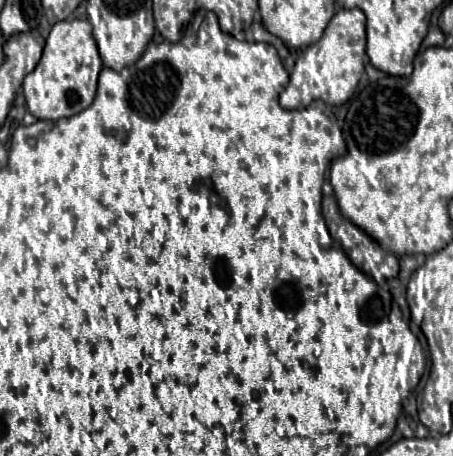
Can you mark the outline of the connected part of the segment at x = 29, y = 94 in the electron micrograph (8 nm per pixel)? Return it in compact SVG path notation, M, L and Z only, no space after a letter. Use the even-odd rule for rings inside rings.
M70 19L54 23L42 51L42 59L36 69L26 75L22 89L26 97L28 111L36 119L56 121L62 117L72 117L84 111L94 95L96 83L102 70L102 59L98 55L96 41L92 37L92 25L86 19Z

